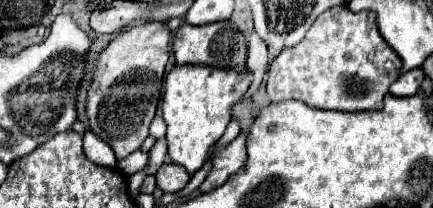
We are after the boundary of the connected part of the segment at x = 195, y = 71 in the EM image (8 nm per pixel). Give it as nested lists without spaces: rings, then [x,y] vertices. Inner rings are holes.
[[[174,66],[166,78],[166,90],[162,100],[162,118],[168,126],[168,156],[174,164],[180,164],[194,174],[202,168],[210,146],[224,134],[230,124],[230,108],[236,100],[240,100],[252,76],[236,70],[220,70],[210,66]]]

